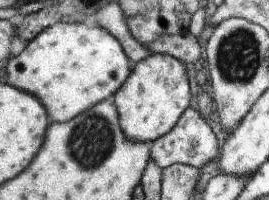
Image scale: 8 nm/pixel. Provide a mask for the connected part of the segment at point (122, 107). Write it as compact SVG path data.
M150 53L146 58L131 64L129 75L113 92L112 98L125 137L150 144L166 134L190 104L184 64L166 53Z

